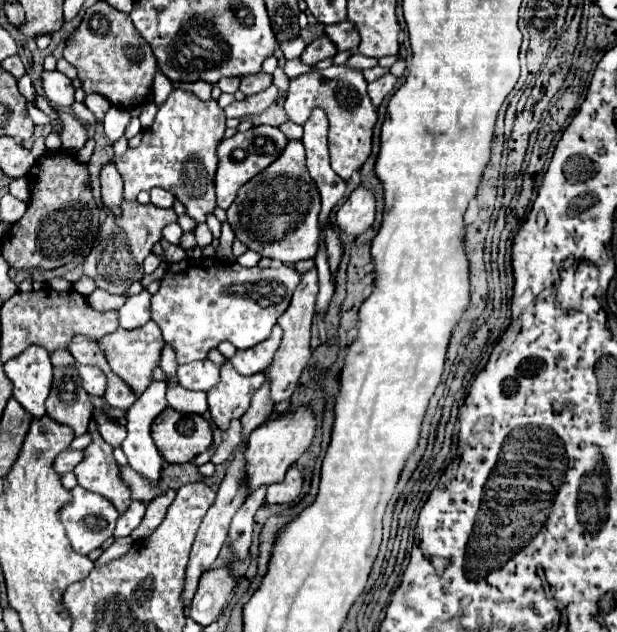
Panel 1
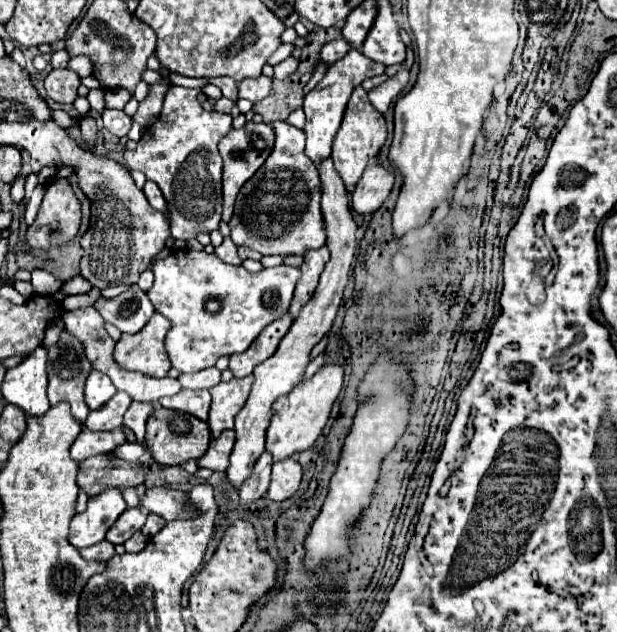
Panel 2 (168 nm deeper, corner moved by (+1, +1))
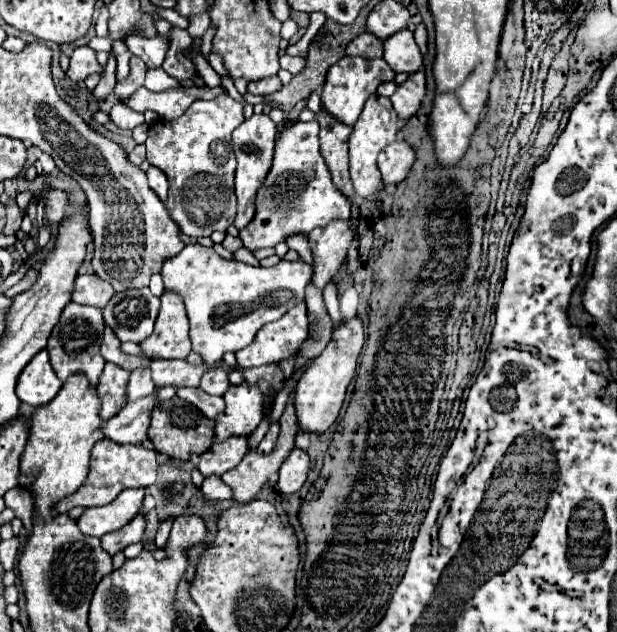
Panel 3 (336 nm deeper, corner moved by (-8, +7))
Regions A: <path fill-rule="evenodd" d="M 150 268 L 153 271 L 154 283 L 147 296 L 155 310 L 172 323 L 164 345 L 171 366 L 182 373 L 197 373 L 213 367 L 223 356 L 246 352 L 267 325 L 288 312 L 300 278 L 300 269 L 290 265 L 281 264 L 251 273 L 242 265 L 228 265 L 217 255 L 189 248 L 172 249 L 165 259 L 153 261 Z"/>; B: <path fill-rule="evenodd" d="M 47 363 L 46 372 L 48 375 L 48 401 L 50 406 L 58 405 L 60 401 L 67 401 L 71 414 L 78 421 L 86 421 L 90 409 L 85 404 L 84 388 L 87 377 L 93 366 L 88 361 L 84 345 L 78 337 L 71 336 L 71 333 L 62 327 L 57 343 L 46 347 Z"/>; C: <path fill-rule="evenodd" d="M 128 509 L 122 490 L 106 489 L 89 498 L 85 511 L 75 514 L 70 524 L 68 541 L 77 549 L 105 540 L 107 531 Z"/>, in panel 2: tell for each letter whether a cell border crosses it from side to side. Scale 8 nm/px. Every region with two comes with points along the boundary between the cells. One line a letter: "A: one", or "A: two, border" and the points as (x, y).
A: one
B: one
C: one

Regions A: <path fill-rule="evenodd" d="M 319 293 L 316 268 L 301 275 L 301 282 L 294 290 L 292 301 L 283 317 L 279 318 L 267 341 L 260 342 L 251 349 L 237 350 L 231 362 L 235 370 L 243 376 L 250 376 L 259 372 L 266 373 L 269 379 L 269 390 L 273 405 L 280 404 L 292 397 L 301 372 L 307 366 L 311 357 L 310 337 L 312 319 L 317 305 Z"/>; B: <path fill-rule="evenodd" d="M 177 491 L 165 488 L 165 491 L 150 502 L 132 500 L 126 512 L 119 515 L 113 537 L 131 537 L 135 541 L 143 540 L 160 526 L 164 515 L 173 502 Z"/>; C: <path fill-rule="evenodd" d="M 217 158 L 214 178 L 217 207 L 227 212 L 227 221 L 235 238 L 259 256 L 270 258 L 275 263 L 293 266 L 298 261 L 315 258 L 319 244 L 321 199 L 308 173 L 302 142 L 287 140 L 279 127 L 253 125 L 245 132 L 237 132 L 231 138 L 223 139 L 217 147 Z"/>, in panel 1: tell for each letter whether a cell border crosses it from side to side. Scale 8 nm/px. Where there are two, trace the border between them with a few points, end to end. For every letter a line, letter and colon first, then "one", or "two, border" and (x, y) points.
A: two, border (277, 322), (277, 325), (282, 330), (281, 339), (266, 372)
B: two, border (147, 503), (142, 519), (129, 534), (130, 536)
C: two, border (289, 140), (270, 165), (262, 169), (239, 189), (225, 211)

